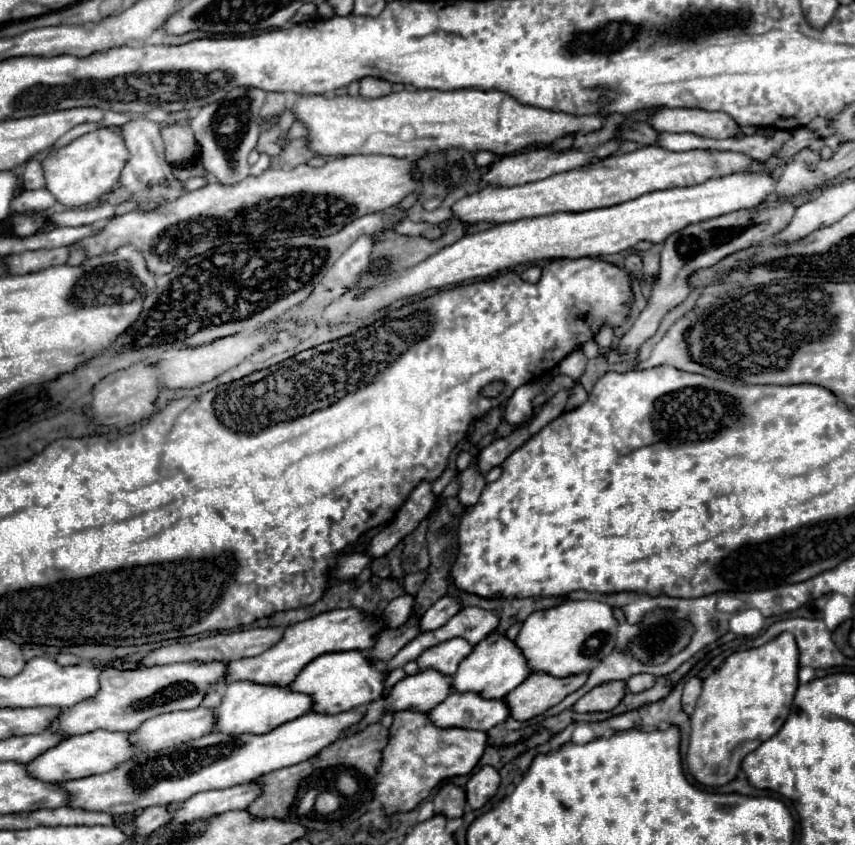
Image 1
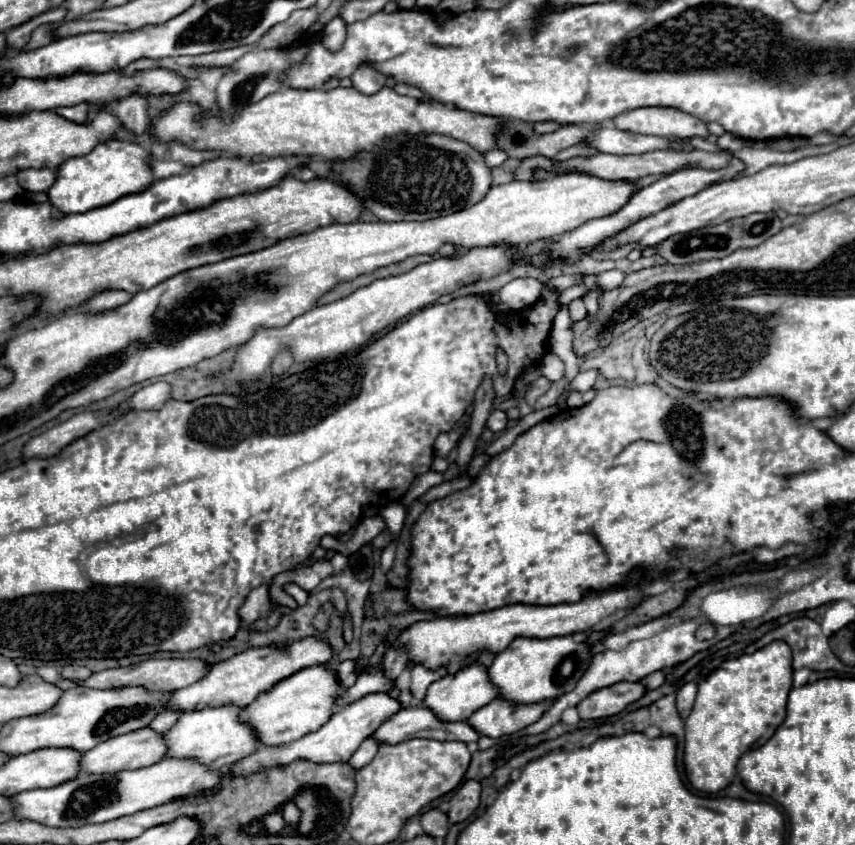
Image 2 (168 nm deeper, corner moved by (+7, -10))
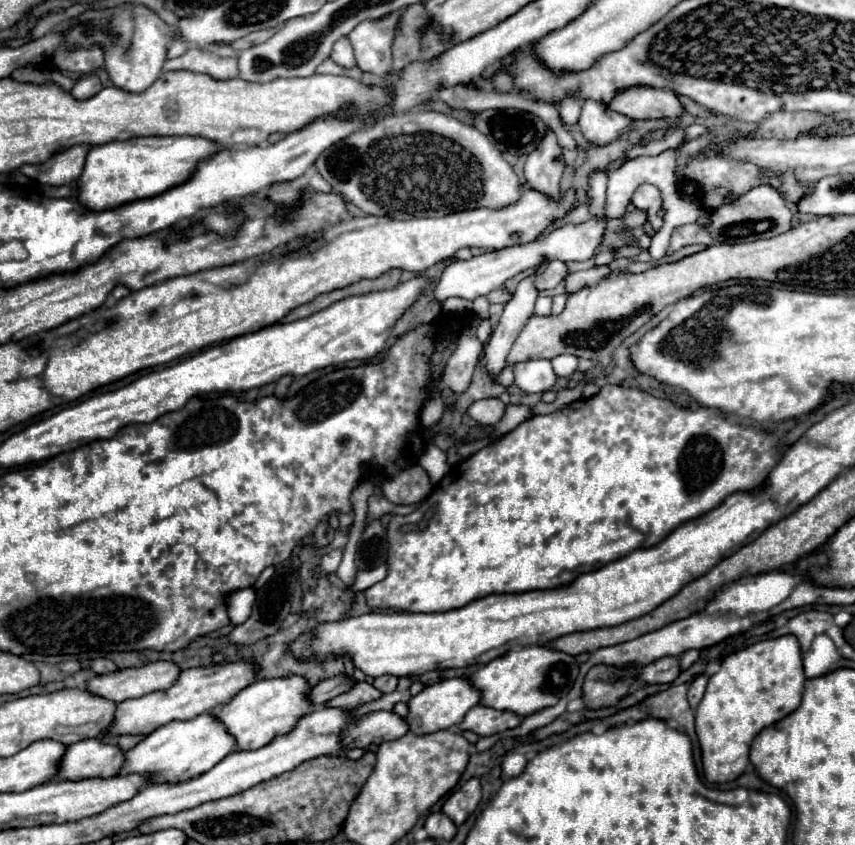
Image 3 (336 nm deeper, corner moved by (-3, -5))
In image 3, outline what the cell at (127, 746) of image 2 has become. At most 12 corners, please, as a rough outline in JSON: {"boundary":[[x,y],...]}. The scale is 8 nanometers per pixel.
{"boundary":[[102,739],[68,747],[58,777],[112,777],[126,751]]}

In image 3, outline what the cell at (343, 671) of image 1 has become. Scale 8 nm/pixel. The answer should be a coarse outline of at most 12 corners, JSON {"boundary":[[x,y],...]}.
{"boundary":[[300,675],[260,679],[218,707],[238,749],[288,735],[314,709]]}

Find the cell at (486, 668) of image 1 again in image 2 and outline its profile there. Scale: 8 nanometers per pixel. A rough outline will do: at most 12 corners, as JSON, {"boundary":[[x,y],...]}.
{"boundary":[[480,664],[430,684],[424,706],[464,722],[498,696]]}

